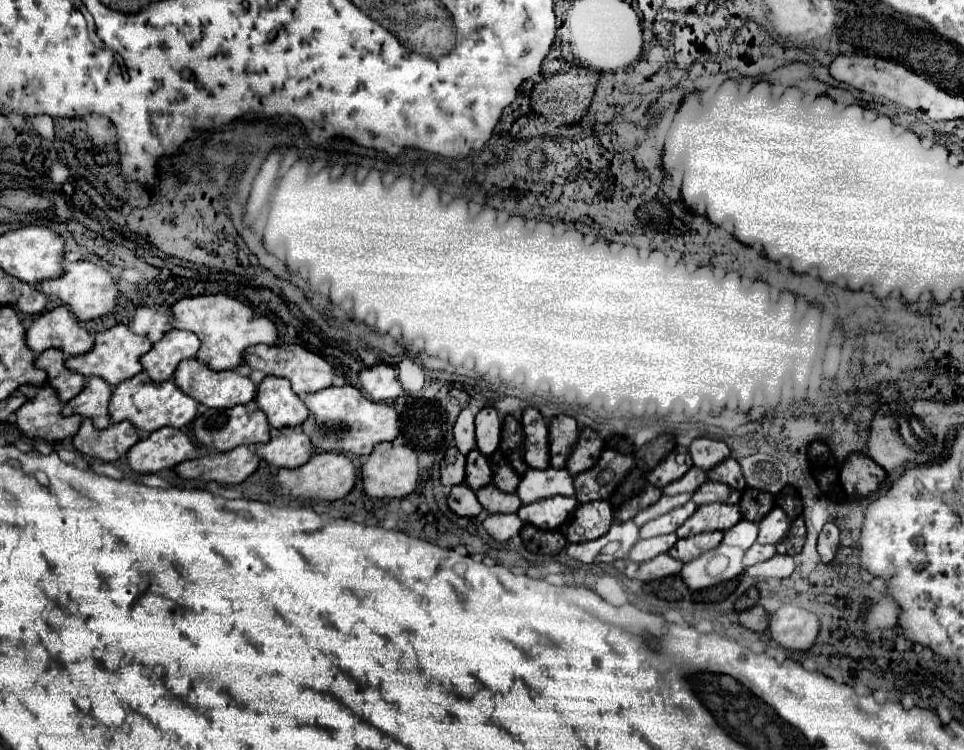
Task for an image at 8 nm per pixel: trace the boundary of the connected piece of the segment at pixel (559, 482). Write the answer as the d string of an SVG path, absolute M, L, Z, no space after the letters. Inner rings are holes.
M552 466L546 470L528 468L516 488L516 494L522 500L522 504L532 504L536 500L552 498L558 494L574 496L574 484L572 484L572 476L566 468L562 468L562 470L556 470Z

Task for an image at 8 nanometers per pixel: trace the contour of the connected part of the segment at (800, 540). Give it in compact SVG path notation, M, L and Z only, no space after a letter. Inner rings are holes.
M796 518L788 532L784 534L784 538L780 540L780 544L776 546L778 552L784 552L784 554L800 554L802 548L804 548L804 540L806 540L806 526L804 526L804 520L802 518Z

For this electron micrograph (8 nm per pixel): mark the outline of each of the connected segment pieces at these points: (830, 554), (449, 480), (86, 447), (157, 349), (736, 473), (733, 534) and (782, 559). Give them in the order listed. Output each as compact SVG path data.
M826 522L820 536L818 536L818 554L820 554L822 562L830 562L834 558L838 542L840 542L838 526L832 522Z
M448 448L440 464L440 482L444 486L456 486L464 482L464 470L466 470L466 456L460 454L456 448Z
M82 420L80 430L74 434L72 444L82 454L100 458L104 462L114 462L124 456L132 444L138 442L138 432L130 422L118 422L106 430L96 430L90 420Z
M168 330L156 344L152 344L150 352L142 356L142 368L156 382L170 380L178 362L184 358L194 358L200 348L200 340L192 332Z
M728 458L728 460L720 462L716 468L708 470L706 474L708 474L708 480L712 480L712 482L722 482L722 484L728 484L730 488L736 488L736 490L746 488L740 464L734 458Z
M740 520L736 526L732 526L730 530L724 532L724 544L748 550L756 542L756 536L758 536L758 524Z
M776 554L766 562L754 564L748 568L748 574L754 578L788 578L794 572L794 560L790 556Z

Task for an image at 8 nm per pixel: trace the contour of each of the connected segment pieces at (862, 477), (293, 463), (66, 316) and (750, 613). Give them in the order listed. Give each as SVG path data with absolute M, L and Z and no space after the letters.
M854 452L842 464L840 482L844 486L844 492L850 498L860 498L860 496L868 496L870 492L874 492L880 486L878 474L880 474L880 482L882 482L886 472L872 458L864 456L860 452Z
M296 428L270 430L270 442L256 444L254 452L274 468L298 468L306 464L314 448L308 436Z
M58 306L50 312L40 314L26 330L28 348L40 354L48 348L58 348L68 356L84 354L92 348L94 340L74 320L74 314L66 306Z
M758 604L750 610L744 610L738 614L740 616L740 626L752 630L752 632L764 632L768 628L768 614L764 612L764 608Z

